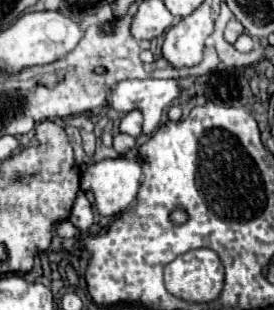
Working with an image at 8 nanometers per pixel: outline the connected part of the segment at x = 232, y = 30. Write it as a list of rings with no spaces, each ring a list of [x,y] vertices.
[[[231,19],[231,21],[227,23],[227,27],[225,27],[225,39],[227,39],[229,43],[235,43],[235,39],[237,39],[241,33],[243,33],[243,25],[241,25],[237,19]]]

